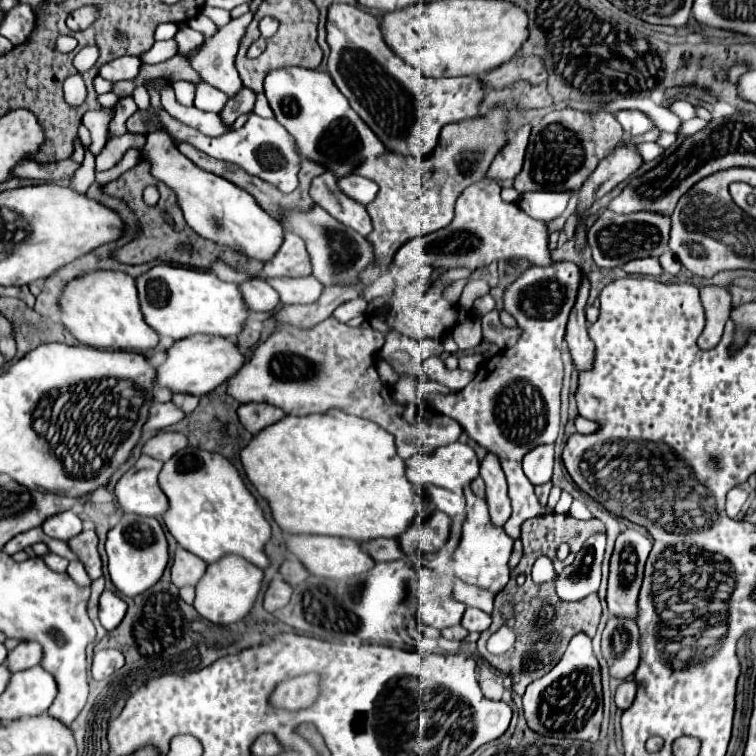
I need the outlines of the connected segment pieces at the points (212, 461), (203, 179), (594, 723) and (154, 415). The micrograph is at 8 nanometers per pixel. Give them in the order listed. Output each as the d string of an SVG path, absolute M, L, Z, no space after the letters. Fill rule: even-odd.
M186 447L170 457L160 471L160 487L170 499L164 523L180 547L198 555L202 561L216 563L226 555L238 555L260 569L270 565L266 543L272 537L256 497L244 485L236 467L220 453Z
M144 149L142 155L152 163L152 175L176 191L184 219L198 235L260 261L274 257L282 245L284 229L254 201L250 193L214 173L202 171L178 149Z
M586 633L574 635L558 665L544 677L532 681L522 699L528 727L536 733L582 741L598 741L604 707L600 665L596 655L592 653L592 639Z
M154 403L150 407L150 415L146 421L146 429L152 431L160 431L164 427L170 427L174 423L178 423L184 417L184 413L180 409L176 409L172 403Z

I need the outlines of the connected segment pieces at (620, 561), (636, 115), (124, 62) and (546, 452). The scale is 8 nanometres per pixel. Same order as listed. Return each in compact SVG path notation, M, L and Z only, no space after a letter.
M626 529L618 535L616 539L616 547L610 559L610 579L608 579L608 609L612 617L626 617L626 619L638 619L638 593L640 593L640 585L642 585L642 577L644 577L644 563L648 559L648 553L652 549L650 539L646 539L644 535L640 535L638 531Z
M638 109L618 111L616 119L618 119L618 123L622 125L622 129L626 131L626 135L632 135L632 137L644 135L644 133L656 129L654 121L652 121L646 113L642 113L642 111L638 111Z
M118 57L110 63L106 63L100 69L100 77L108 79L108 81L122 81L122 79L134 79L138 75L142 61L138 57Z
M542 445L526 453L524 457L524 473L532 485L542 485L552 479L552 463L554 463L554 447Z

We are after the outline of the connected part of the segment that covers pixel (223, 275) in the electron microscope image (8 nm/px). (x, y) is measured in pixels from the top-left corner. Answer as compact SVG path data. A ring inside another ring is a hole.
M214 261L212 265L210 265L210 269L222 279L222 281L234 281L234 283L244 283L244 281L248 281L248 279L252 279L252 275L246 275L246 273L240 273L240 271L236 271L236 269L232 269L230 265L226 265L226 263L222 263L222 261Z

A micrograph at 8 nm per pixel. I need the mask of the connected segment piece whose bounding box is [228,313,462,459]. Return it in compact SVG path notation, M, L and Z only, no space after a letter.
M382 313L368 317L360 327L348 327L336 317L330 317L308 331L282 327L258 345L254 357L230 379L228 393L240 403L266 401L288 415L310 415L340 409L356 417L364 417L396 437L398 455L402 459L410 459L416 453L430 453L436 447L458 441L462 435L458 421L434 413L424 423L410 423L402 413L402 405L398 405L390 397L390 389L382 385L376 371L376 355L384 345L384 335L392 329L392 321L392 313Z

